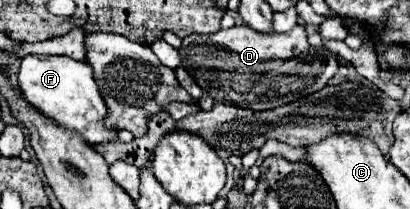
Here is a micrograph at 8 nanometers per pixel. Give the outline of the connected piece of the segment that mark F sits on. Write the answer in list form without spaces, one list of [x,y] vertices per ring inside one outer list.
[[[29,54],[29,56],[21,58],[19,90],[21,90],[23,98],[33,108],[37,108],[45,118],[53,120],[63,130],[81,134],[91,146],[107,142],[107,140],[117,140],[117,132],[107,130],[103,126],[103,118],[105,118],[107,110],[105,110],[105,102],[99,94],[99,88],[93,80],[91,66],[87,62],[79,62],[69,56]]]

